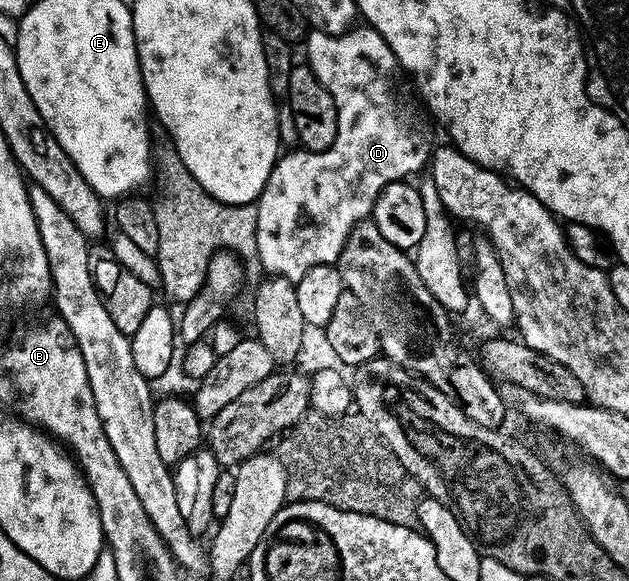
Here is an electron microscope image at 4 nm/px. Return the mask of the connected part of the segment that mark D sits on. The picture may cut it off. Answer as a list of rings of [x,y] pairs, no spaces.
[[[367,24],[353,25],[342,34],[327,34],[309,29],[303,39],[306,64],[318,76],[322,88],[330,92],[336,105],[338,128],[334,144],[328,150],[296,148],[293,154],[281,153],[254,205],[258,212],[258,256],[261,271],[269,275],[297,280],[315,265],[333,265],[339,258],[350,232],[371,215],[374,204],[391,182],[411,179],[420,169],[427,167],[434,149],[428,135],[428,122],[421,99],[400,67],[390,44],[380,33]]]

